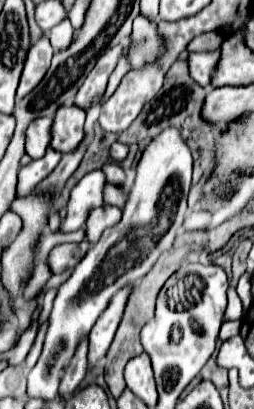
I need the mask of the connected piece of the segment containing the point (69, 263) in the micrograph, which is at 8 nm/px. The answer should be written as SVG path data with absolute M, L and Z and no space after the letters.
M80 242L80 244L60 244L56 248L52 248L52 252L48 254L48 268L52 274L62 274L68 268L74 268L84 254L88 252L88 242Z

